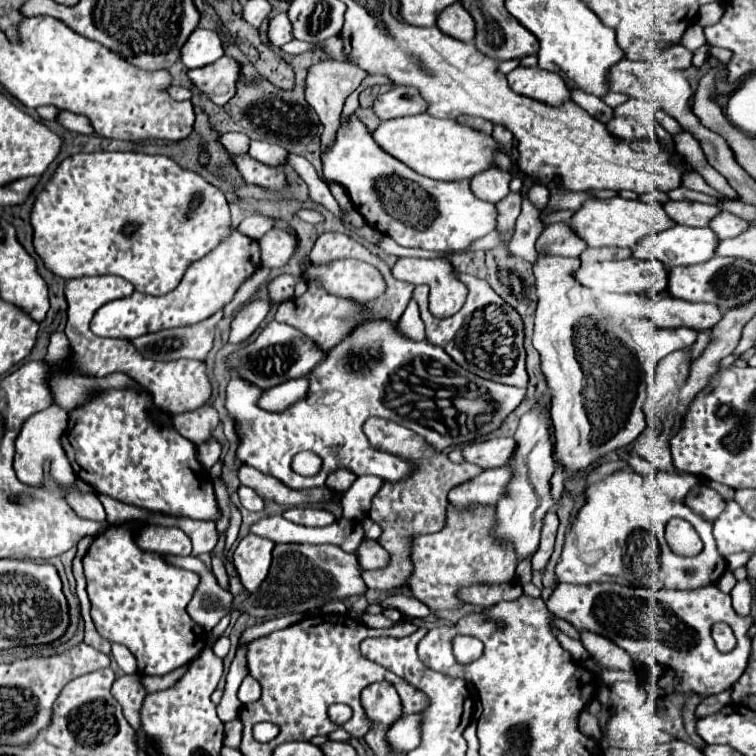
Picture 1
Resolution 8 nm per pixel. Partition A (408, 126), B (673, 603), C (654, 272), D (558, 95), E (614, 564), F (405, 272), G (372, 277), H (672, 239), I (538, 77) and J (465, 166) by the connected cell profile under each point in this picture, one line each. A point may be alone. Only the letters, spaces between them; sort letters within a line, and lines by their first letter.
A J
B
C
D I
E
F
G
H

